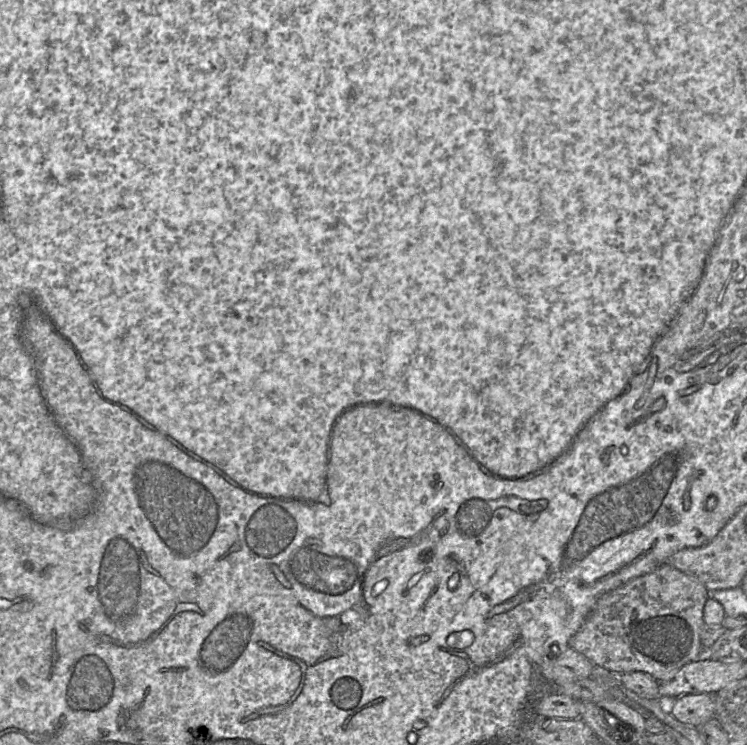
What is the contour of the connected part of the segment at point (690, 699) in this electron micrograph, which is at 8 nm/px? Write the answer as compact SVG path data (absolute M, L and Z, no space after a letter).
M716 693L682 696L676 699L670 714L679 722L697 728L716 717Z

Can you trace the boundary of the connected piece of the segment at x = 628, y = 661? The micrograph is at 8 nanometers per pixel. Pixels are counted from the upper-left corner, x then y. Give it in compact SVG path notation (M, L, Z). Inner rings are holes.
M667 562L655 571L602 595L570 639L569 646L594 665L613 673L640 671L650 674L658 682L669 680L687 663L699 661L704 650L700 636L705 625L703 609L708 598L709 592L701 582Z

